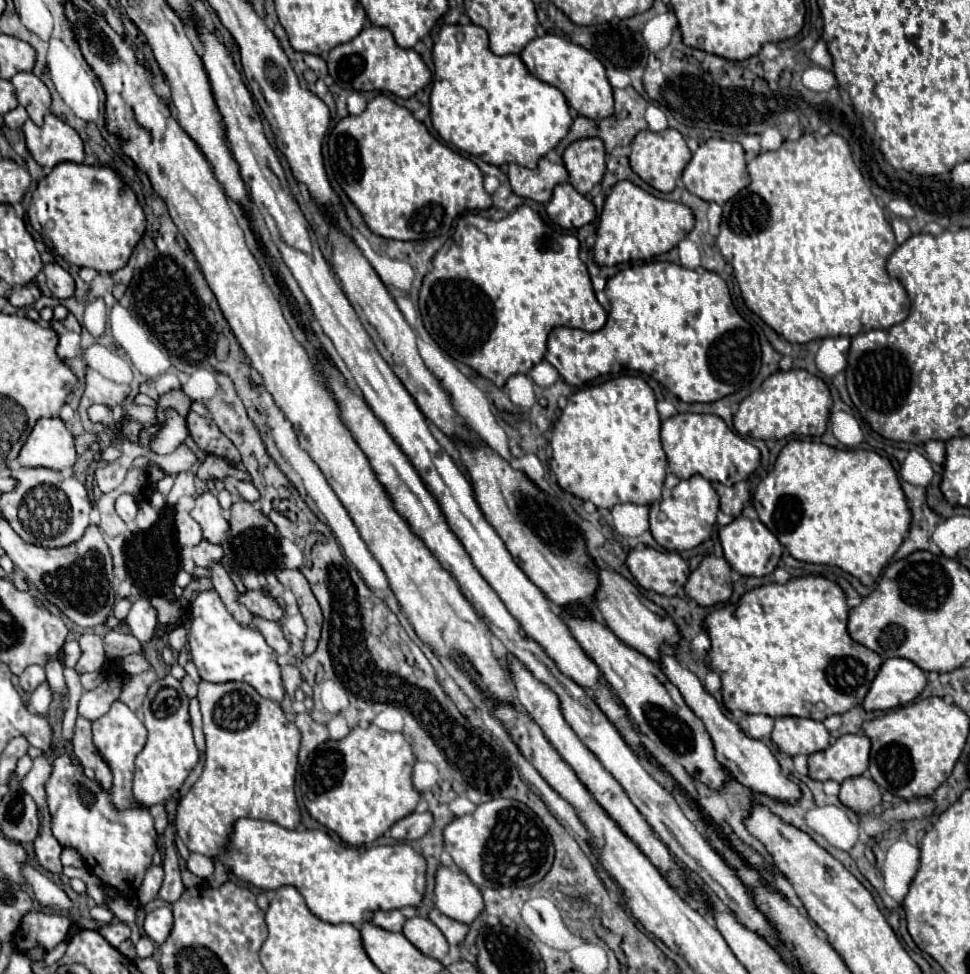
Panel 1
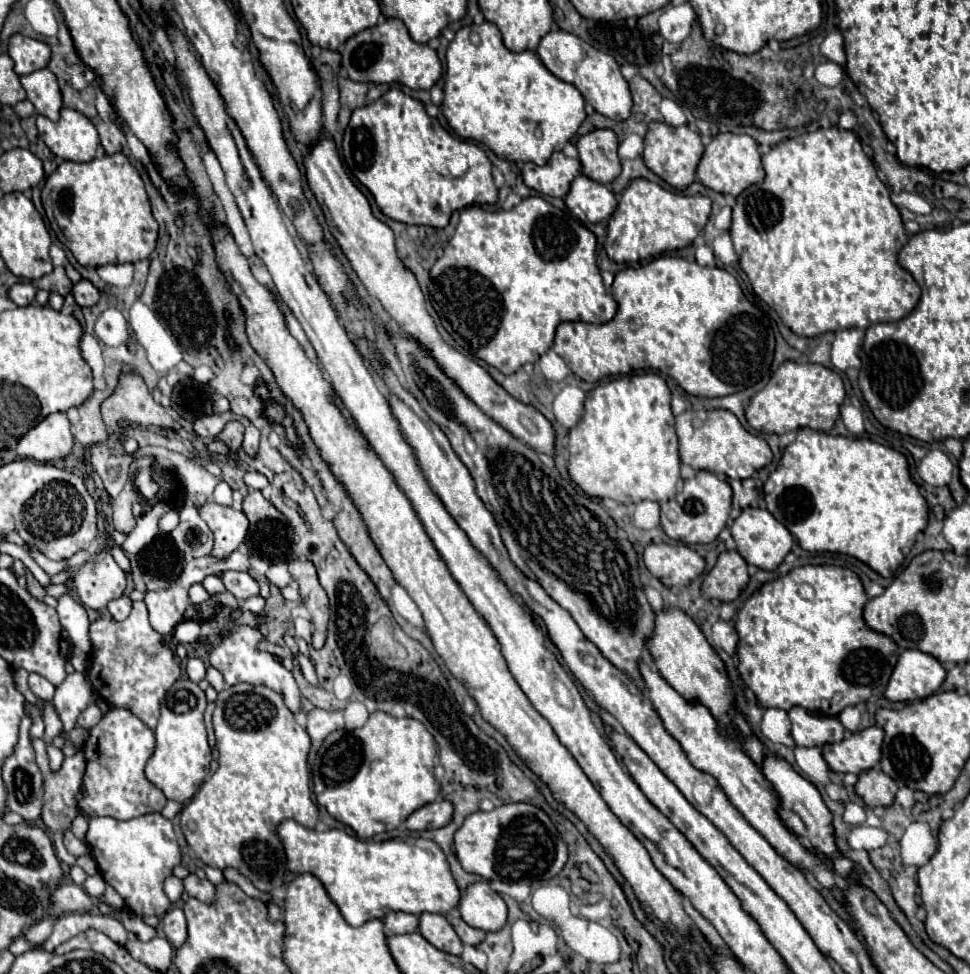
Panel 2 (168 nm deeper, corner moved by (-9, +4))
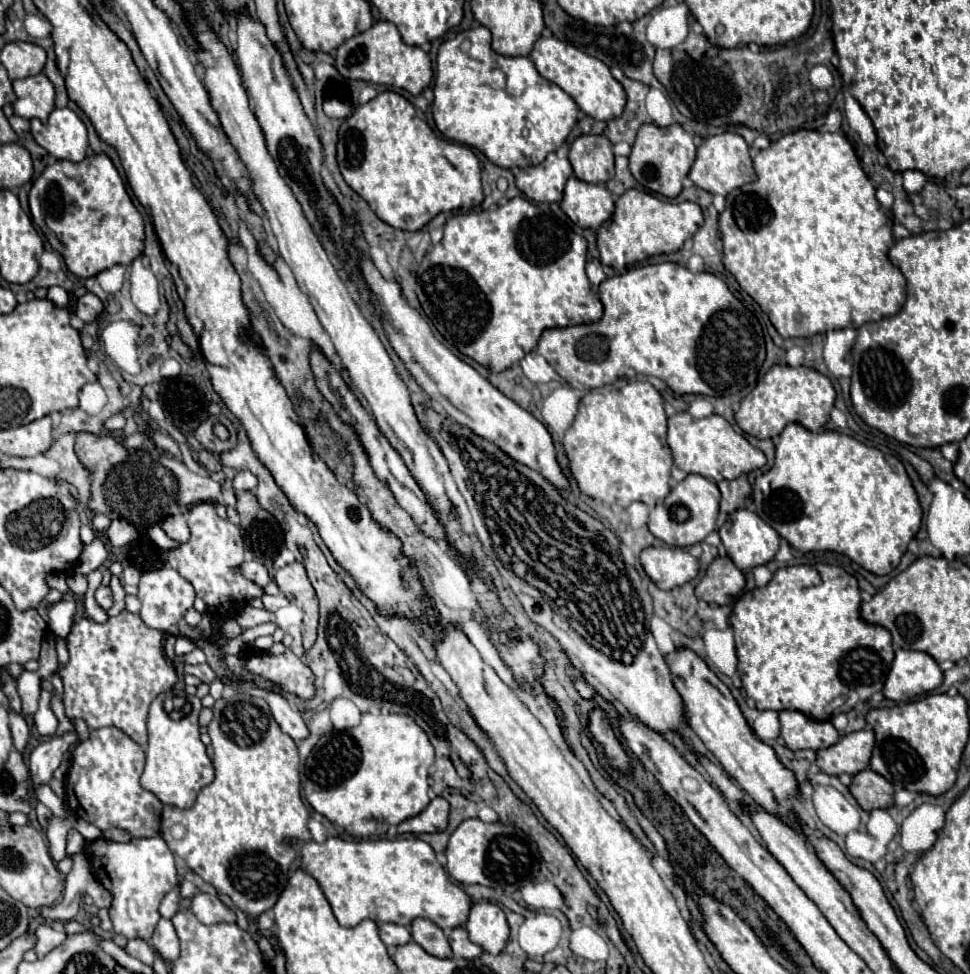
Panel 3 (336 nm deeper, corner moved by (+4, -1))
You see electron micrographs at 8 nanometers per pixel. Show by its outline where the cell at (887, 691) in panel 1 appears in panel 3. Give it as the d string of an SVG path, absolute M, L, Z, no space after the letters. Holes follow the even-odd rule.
M896 651L890 675L884 683L884 695L892 701L912 701L940 687L944 673L924 651Z

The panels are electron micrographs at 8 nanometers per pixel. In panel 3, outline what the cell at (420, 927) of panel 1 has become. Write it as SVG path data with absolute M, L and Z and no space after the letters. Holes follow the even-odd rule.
M416 919L412 923L412 939L434 957L452 957L452 949L448 945L446 933L428 919Z

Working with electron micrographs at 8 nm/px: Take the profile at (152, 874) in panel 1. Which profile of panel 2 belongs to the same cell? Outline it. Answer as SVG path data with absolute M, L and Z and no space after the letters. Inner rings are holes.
M169 876L165 880L165 884L163 884L163 890L165 890L165 894L167 894L167 898L171 902L179 902L179 898L183 894L183 882L179 878L175 878L175 876Z

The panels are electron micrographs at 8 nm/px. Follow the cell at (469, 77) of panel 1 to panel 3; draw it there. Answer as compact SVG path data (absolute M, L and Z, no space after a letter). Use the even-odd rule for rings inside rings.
M474 27L440 45L432 103L436 127L450 141L480 149L498 167L538 165L566 141L578 121L578 105L544 79L530 57L504 57L490 47L490 41L486 27Z

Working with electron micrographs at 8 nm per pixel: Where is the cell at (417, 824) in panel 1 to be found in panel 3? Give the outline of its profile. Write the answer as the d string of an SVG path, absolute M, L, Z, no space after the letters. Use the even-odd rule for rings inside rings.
M436 797L430 801L430 805L418 813L416 817L406 819L404 823L398 825L398 833L440 833L446 829L448 825L448 811L450 811L450 803L442 797Z

